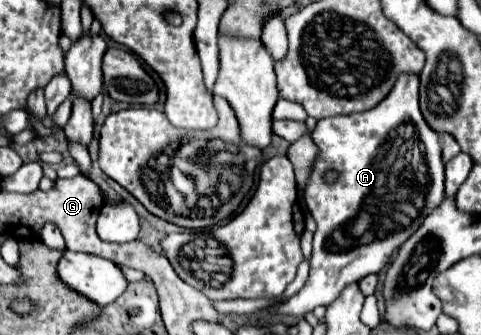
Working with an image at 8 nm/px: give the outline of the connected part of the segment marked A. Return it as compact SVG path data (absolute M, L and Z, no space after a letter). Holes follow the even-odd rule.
M400 75L390 95L370 111L330 117L316 123L312 133L320 147L320 157L306 185L306 205L318 225L314 233L314 251L310 261L310 277L304 289L270 311L304 317L318 305L330 305L340 291L370 273L378 273L392 253L422 225L426 215L444 199L444 163L440 135L424 121L418 105L418 75ZM326 171L336 171L336 183L322 183Z

